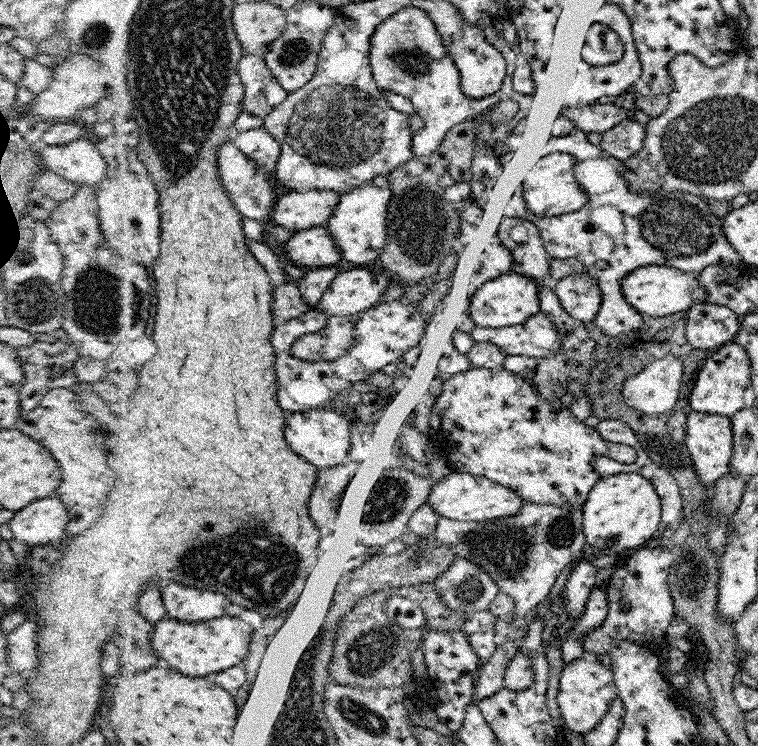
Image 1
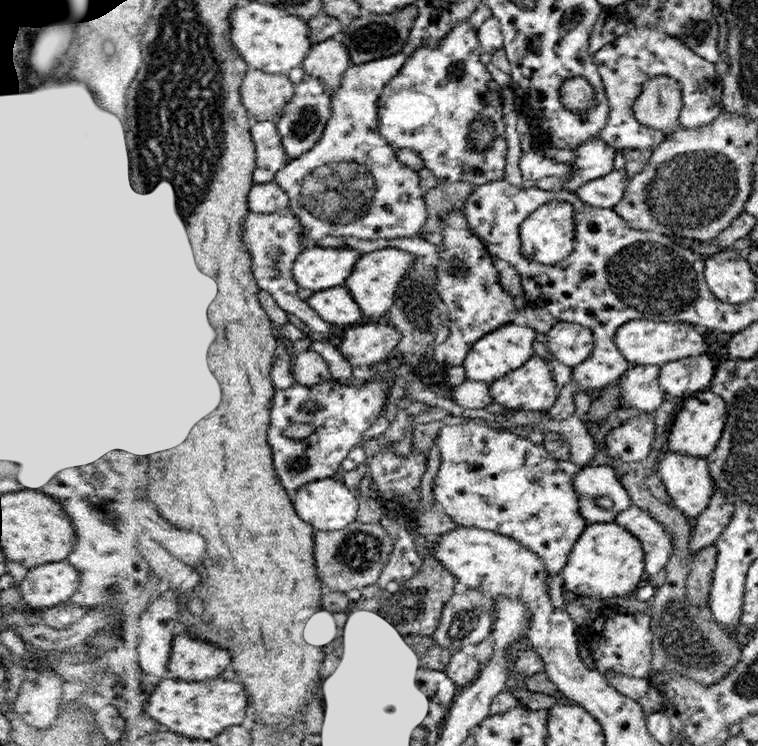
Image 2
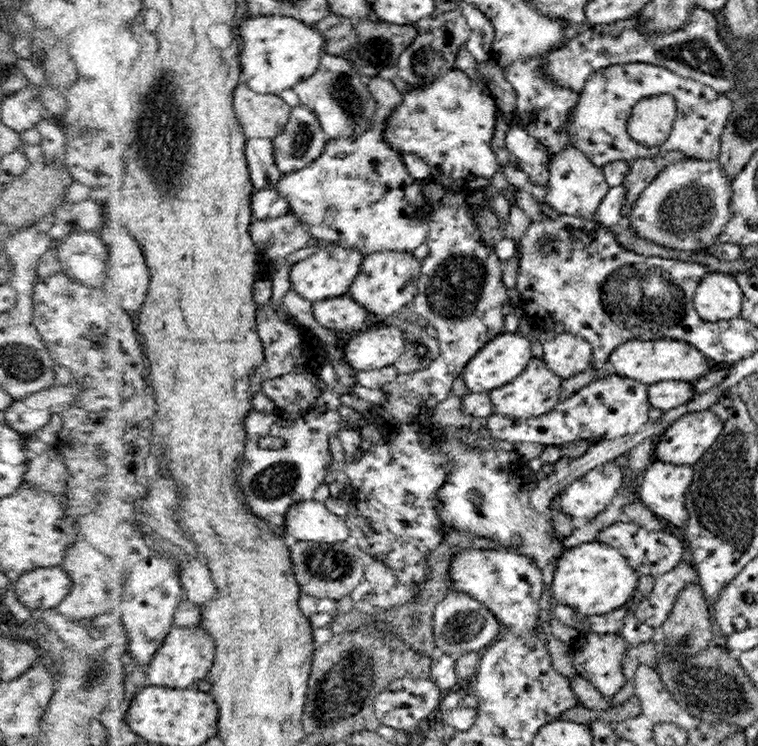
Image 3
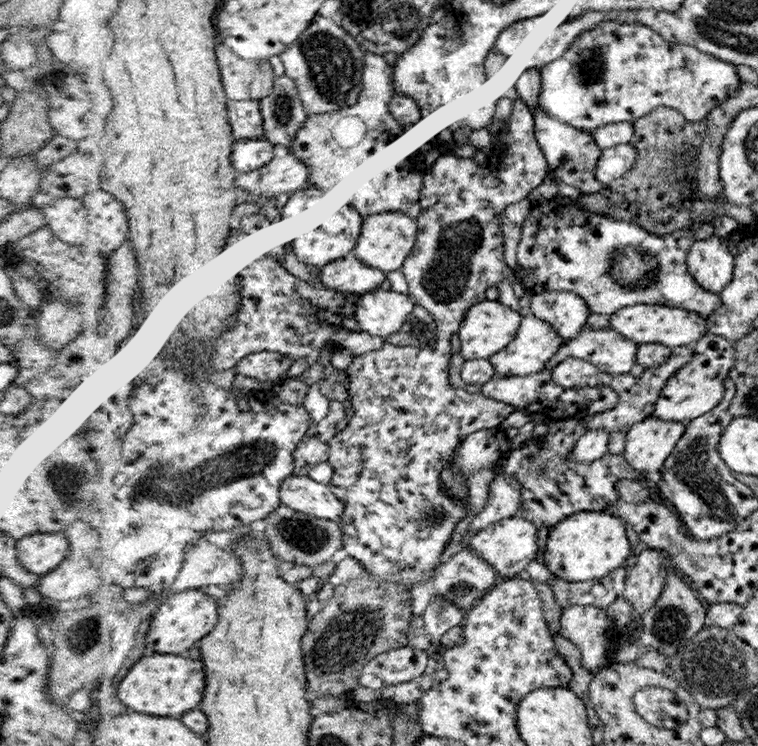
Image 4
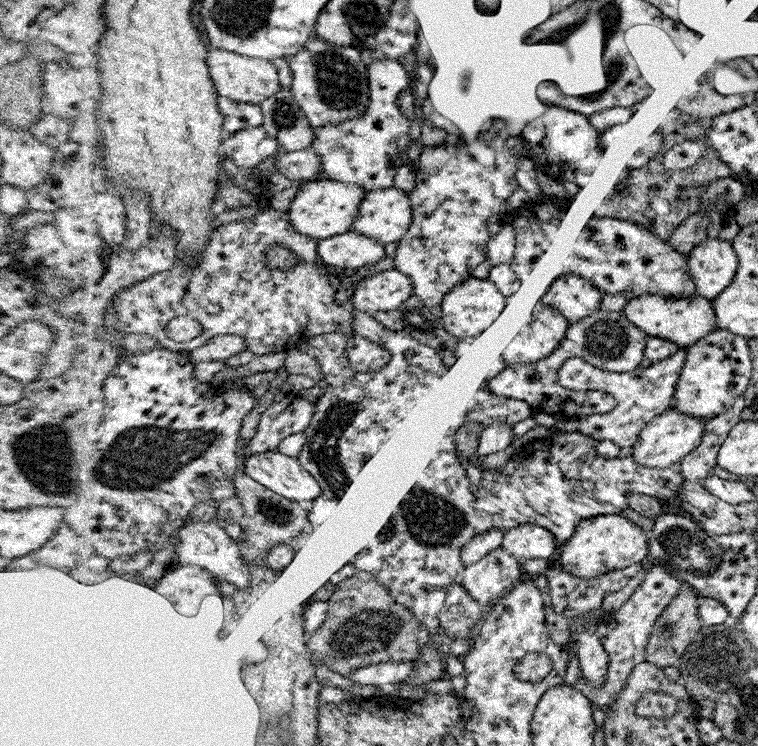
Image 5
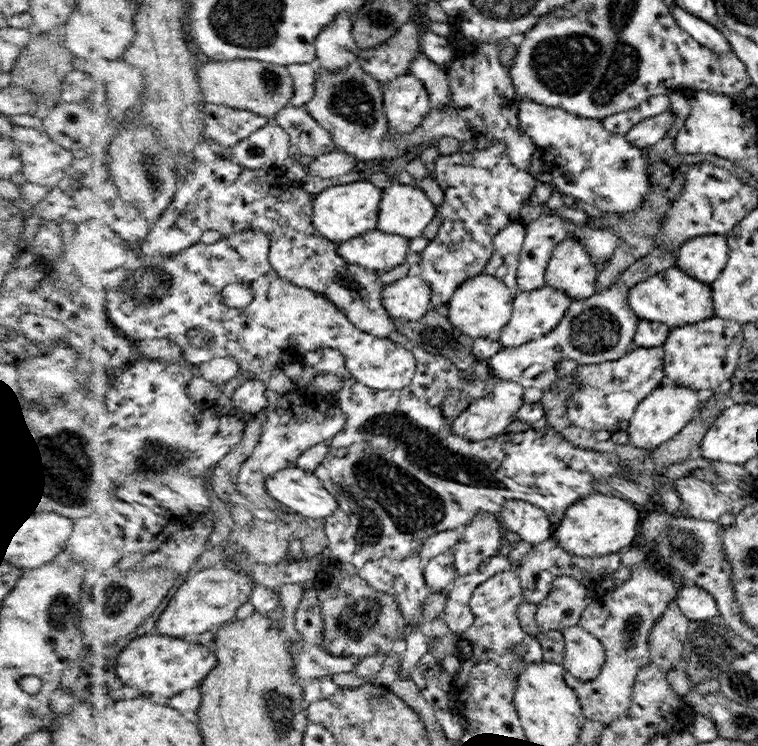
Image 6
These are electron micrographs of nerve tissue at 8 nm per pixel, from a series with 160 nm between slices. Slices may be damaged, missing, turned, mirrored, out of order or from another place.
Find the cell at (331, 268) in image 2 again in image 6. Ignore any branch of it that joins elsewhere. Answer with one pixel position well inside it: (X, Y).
(344, 212)

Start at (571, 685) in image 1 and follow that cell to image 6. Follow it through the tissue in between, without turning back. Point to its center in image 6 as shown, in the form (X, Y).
(548, 708)

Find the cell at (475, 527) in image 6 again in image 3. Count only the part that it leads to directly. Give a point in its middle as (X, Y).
(462, 625)

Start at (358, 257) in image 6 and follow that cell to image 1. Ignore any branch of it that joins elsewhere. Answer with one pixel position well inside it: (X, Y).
(314, 248)

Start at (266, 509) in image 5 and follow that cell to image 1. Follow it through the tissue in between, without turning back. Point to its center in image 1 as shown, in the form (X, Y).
(371, 508)

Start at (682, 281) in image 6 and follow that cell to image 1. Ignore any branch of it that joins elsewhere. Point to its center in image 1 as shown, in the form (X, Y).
(656, 291)

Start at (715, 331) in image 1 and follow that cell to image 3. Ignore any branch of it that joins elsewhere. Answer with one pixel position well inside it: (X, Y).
(664, 396)

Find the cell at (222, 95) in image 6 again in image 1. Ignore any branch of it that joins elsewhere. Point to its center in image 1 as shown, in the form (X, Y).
(259, 24)

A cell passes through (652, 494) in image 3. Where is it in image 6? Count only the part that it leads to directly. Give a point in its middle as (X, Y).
(662, 416)

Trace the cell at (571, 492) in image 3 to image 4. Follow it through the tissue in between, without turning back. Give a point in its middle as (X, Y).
(593, 444)

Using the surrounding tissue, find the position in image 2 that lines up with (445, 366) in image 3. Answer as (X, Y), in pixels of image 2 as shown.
(455, 348)

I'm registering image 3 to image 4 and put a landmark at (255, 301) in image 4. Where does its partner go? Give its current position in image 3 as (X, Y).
(264, 328)

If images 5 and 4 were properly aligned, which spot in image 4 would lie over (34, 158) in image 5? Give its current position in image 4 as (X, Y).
(42, 163)

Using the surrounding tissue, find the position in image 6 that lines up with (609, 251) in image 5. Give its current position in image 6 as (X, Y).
(602, 245)

